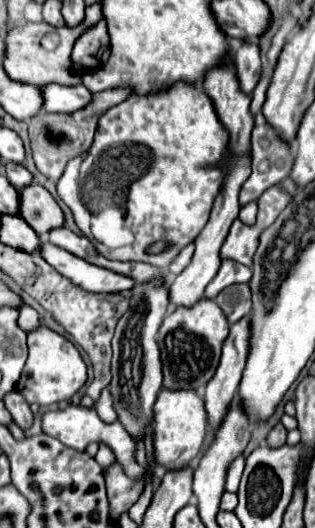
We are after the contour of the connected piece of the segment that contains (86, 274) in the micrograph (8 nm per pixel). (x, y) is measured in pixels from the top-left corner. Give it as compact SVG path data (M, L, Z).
M41 242L39 254L45 262L49 262L57 272L61 272L65 278L69 278L73 284L91 290L91 292L123 292L135 286L135 280L123 274L115 274L107 268L89 264L85 260L79 260L77 256L71 256L67 250L51 244Z

